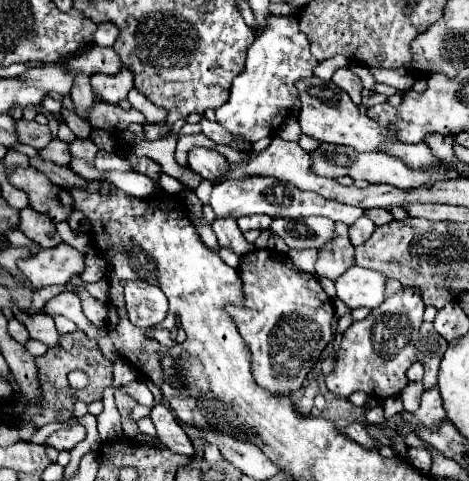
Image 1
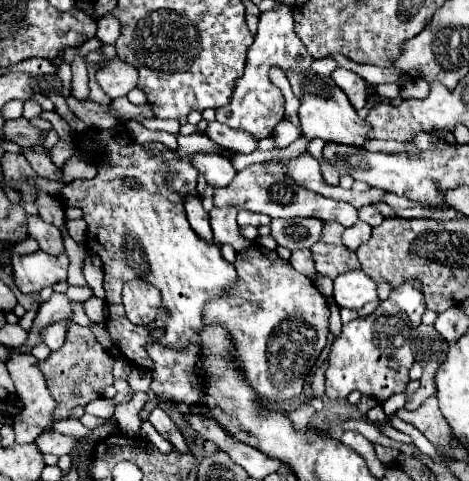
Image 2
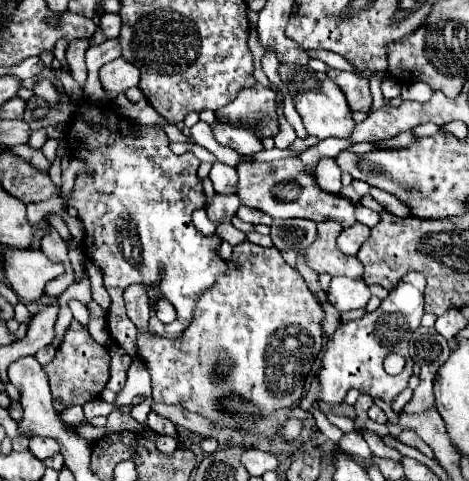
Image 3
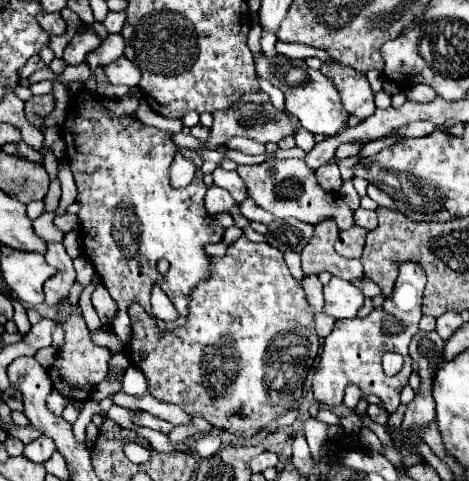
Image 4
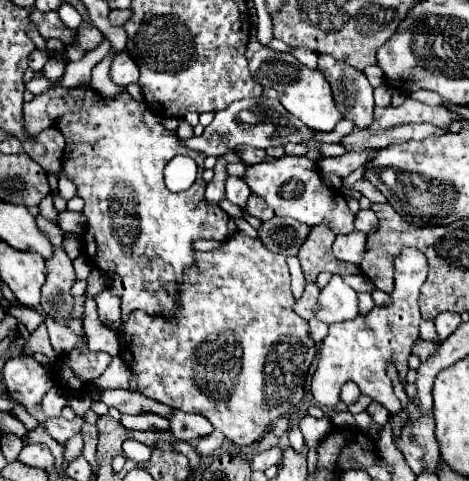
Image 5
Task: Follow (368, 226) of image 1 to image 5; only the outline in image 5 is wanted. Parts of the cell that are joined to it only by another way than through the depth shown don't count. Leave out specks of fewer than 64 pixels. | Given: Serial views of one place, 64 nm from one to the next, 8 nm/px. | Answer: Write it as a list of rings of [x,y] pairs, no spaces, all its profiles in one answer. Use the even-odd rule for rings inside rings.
[[[352,232],[348,236],[336,236],[332,252],[338,260],[360,264],[366,252],[366,236],[362,232]]]

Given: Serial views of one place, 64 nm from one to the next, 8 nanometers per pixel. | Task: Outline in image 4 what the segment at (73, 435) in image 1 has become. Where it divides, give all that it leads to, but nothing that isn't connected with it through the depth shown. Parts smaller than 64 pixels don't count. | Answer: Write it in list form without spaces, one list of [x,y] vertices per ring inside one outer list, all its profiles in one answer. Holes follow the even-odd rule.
[[[40,436],[38,440],[30,442],[26,448],[24,448],[24,458],[28,458],[30,462],[36,462],[36,464],[44,464],[46,460],[50,460],[50,456],[54,454],[56,446],[52,444],[52,440],[48,440],[46,436]]]

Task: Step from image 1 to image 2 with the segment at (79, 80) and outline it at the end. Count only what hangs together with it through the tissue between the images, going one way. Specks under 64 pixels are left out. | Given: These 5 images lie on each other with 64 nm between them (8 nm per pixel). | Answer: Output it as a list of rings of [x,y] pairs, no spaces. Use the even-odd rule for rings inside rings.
[[[74,56],[72,60],[72,96],[78,100],[88,98],[88,72],[82,56]]]

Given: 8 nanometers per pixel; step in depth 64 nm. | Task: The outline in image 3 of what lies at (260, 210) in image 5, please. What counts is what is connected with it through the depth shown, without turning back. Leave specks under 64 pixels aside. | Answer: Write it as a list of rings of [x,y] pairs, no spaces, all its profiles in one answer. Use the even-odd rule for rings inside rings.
[[[240,206],[238,208],[238,216],[244,220],[244,222],[250,222],[250,224],[272,224],[272,218],[268,216],[268,214],[264,214],[264,212],[260,212],[260,210],[256,210],[256,208],[250,208],[250,206]]]

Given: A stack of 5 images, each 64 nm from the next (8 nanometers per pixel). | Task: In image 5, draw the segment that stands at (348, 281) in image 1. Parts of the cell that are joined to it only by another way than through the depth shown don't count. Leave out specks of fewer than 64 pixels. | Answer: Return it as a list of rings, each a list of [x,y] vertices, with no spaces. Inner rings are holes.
[[[332,276],[318,296],[314,318],[330,326],[352,320],[354,316],[358,316],[358,294],[340,276]]]

